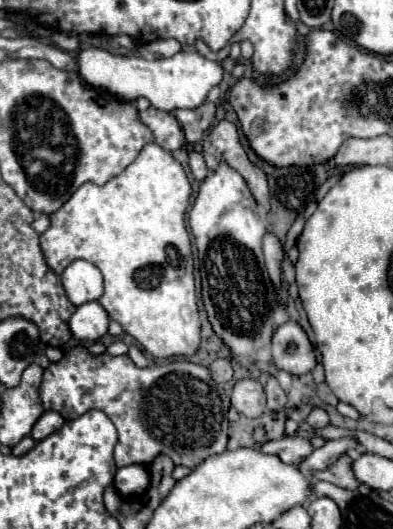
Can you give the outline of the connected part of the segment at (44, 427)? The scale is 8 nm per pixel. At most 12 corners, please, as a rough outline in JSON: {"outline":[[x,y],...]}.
{"outline":[[53,410],[43,412],[31,436],[39,442],[59,430],[65,420]]}

